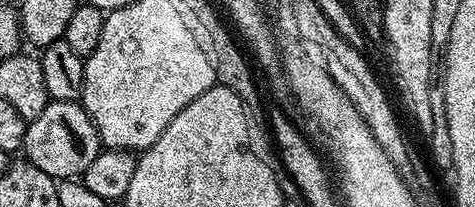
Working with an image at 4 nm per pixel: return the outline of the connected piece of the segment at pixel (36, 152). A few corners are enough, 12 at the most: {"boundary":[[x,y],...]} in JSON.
{"boundary":[[49,101],[22,154],[76,180],[101,149],[79,101]]}

